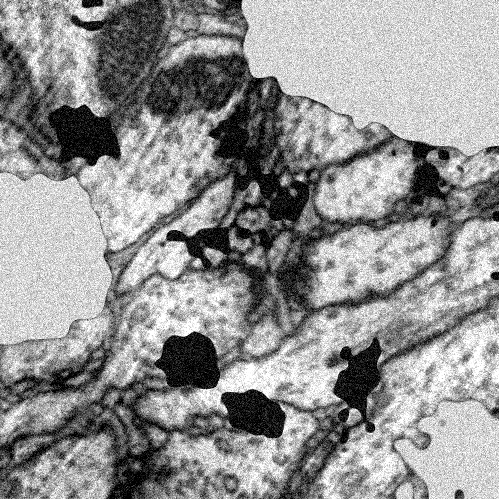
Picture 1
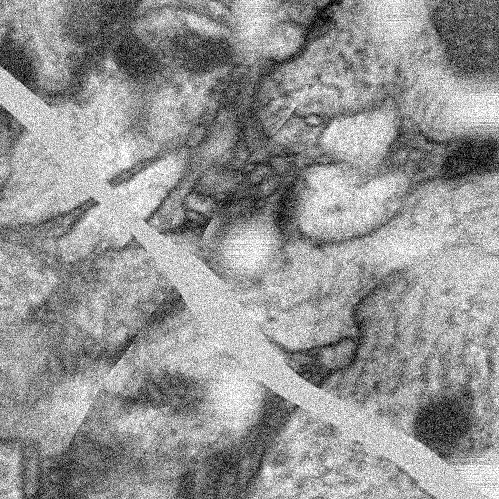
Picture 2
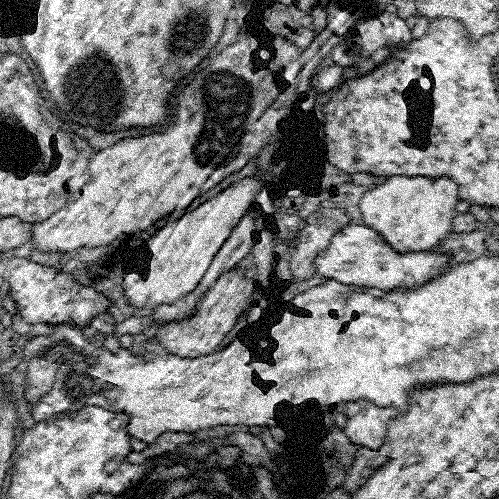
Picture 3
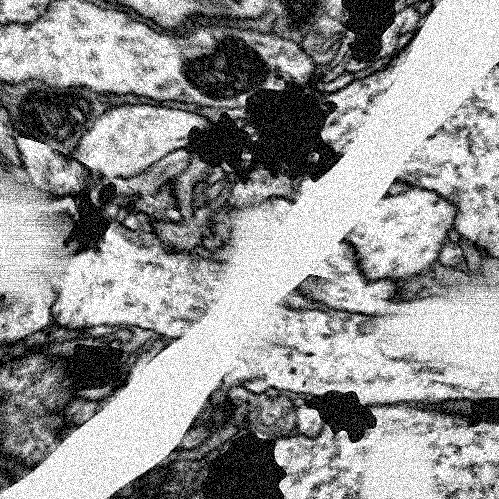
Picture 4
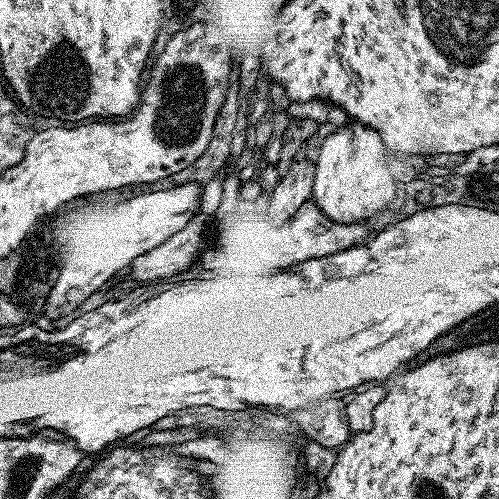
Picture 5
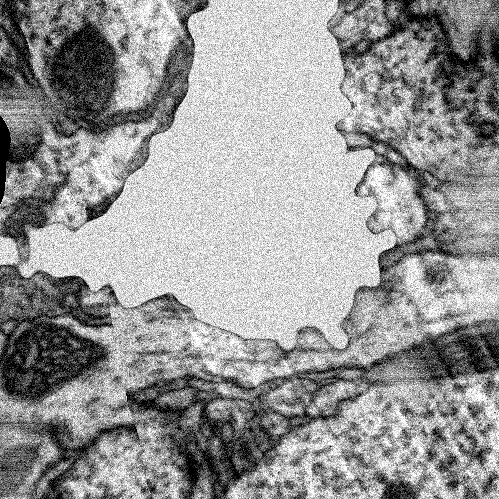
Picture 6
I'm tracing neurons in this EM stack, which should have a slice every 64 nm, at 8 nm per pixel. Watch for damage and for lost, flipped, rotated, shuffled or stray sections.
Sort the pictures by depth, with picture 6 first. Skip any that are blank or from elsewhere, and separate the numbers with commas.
6, 5, 4, 3, 2, 1

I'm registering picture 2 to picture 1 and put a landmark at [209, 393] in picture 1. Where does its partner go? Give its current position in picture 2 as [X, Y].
[160, 342]

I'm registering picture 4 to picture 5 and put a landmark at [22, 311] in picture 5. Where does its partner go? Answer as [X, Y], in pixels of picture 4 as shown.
[65, 177]

